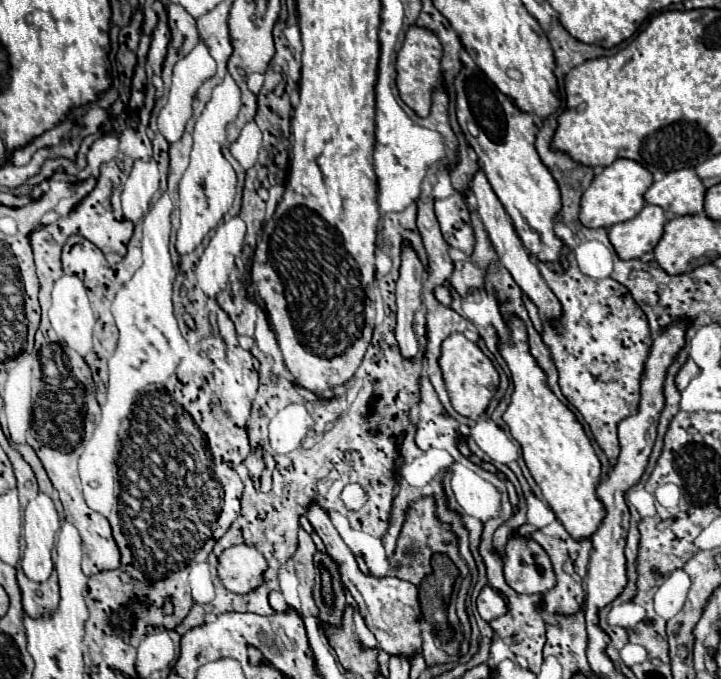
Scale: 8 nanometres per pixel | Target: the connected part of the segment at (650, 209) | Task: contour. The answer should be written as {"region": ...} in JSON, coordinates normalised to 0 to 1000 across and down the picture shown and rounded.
{"region":[[[899,300],[882,321],[868,324],[863,330],[852,330],[843,342],[843,351],[860,383],[893,380],[893,374],[904,371],[913,359],[921,330],[921,309],[913,309],[913,303]]]}

